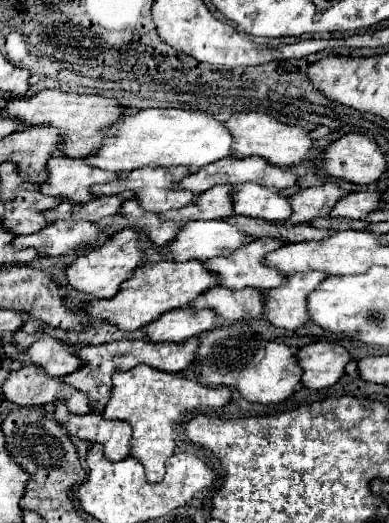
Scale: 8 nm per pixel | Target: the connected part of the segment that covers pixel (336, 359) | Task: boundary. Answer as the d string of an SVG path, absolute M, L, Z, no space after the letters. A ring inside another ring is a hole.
M312 342L296 354L304 374L302 384L306 388L326 388L336 384L344 376L346 364L352 360L346 348L336 342Z

